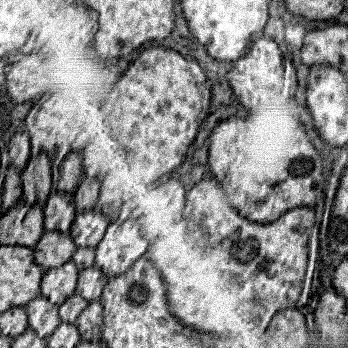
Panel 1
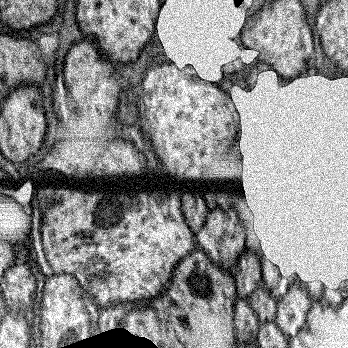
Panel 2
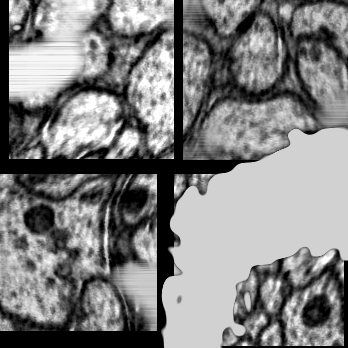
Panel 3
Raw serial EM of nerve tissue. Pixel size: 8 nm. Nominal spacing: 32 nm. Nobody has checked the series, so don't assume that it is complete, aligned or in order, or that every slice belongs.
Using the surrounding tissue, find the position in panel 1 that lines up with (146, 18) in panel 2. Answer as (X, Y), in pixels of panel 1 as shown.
(198, 17)

